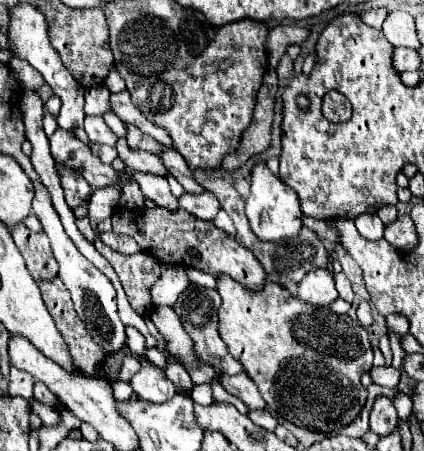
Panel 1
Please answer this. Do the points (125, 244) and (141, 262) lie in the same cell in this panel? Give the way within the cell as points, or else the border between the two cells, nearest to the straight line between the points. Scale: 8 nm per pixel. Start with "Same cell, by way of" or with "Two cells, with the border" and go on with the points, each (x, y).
Two cells, with the border (98, 237), (107, 246), (110, 246), (111, 248), (113, 248), (113, 250), (116, 250), (117, 252), (122, 252), (123, 254), (134, 254), (140, 251)

